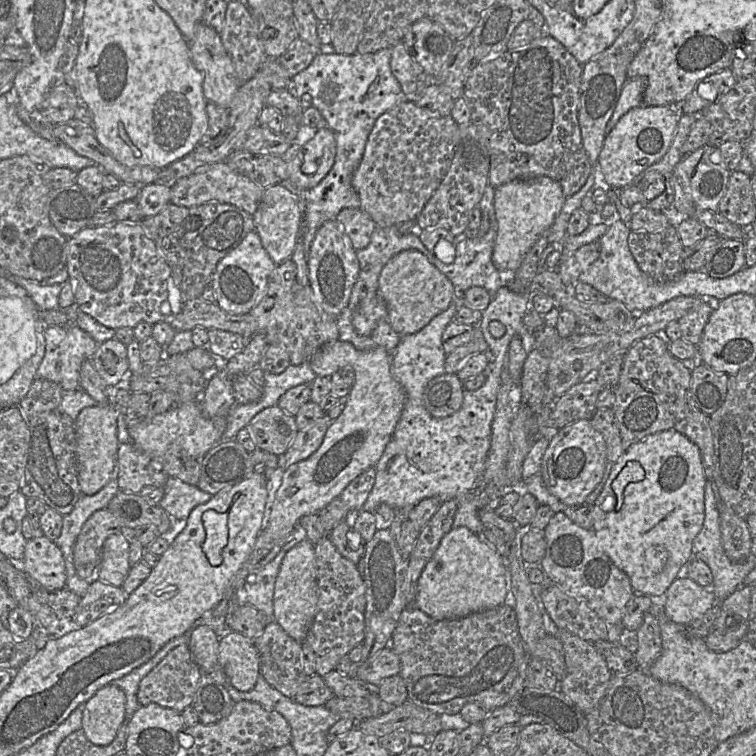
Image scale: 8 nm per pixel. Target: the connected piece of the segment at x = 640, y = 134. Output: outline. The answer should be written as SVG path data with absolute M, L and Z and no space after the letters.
M639 106L625 113L605 137L598 165L612 189L629 185L647 167L660 161L675 137L680 106Z

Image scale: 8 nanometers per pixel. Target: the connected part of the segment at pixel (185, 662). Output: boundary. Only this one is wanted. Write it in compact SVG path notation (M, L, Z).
M181 644L172 649L162 661L154 667L139 684L137 698L141 706L156 703L162 707L182 712L193 704L201 669L194 660L187 644Z

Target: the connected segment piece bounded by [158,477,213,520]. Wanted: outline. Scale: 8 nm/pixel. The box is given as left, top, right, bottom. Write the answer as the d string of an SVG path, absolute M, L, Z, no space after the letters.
M169 477L164 485L164 496L159 502L173 520L187 520L194 507L211 499L213 495L179 478Z

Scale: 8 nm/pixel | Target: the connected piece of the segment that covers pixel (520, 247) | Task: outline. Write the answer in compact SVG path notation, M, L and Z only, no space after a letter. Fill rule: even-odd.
M549 177L514 180L495 188L494 209L497 235L492 261L499 271L515 271L536 240L552 226L565 196L561 185Z

